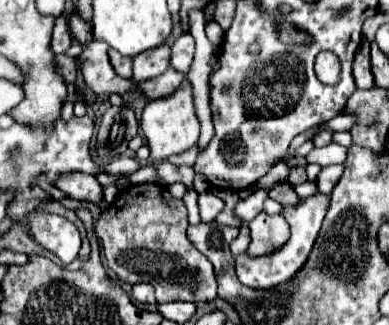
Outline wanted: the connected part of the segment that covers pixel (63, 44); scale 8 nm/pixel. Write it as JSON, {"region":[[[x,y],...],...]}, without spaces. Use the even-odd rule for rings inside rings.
{"region":[[[59,17],[55,21],[55,29],[53,29],[53,39],[51,39],[51,49],[59,55],[65,53],[73,43],[73,35],[69,31],[69,25],[65,21],[65,17]]]}

